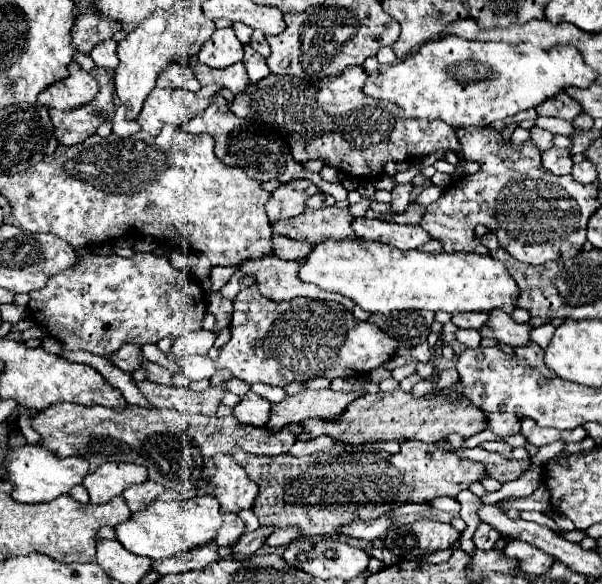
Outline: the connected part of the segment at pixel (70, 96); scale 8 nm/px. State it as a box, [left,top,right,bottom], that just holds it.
[38,64,98,110]

